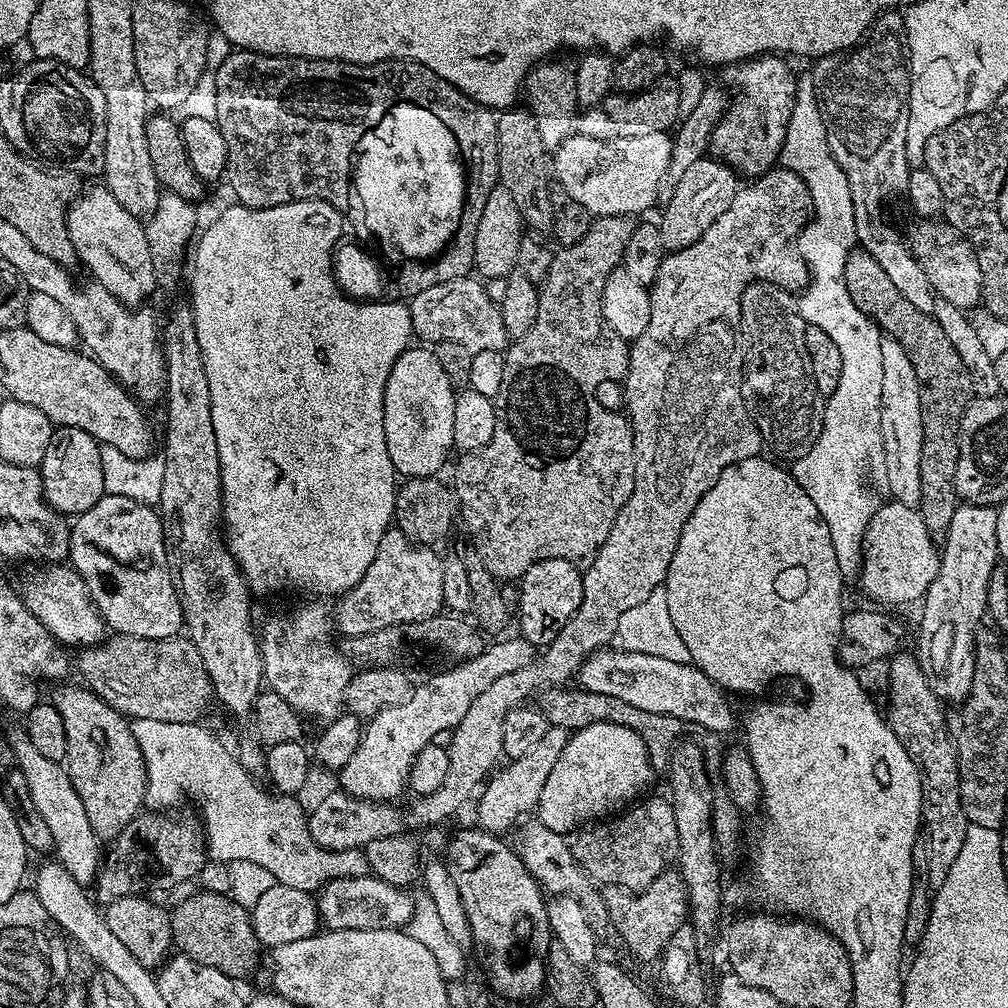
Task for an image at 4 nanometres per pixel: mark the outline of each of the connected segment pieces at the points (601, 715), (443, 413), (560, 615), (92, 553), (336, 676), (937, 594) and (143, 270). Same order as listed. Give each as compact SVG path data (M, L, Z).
M562 686L550 696L543 698L540 709L547 718L549 725L565 728L569 732L592 725L594 722L610 721L615 725L626 726L634 730L643 740L647 748L647 756L653 769L662 770L667 767L672 751L685 735L686 725L683 720L669 715L651 713L650 710L639 709L622 698L611 697L610 694L594 694L576 686Z
M409 346L394 362L390 378L384 391L384 429L386 430L386 450L390 450L392 464L404 478L436 476L439 468L448 460L448 452L453 451L454 442L454 402L457 389L446 378L446 370L438 362L435 351L428 346Z
M546 558L542 562L534 562L534 566L530 566L530 570L526 570L526 574L520 577L518 587L521 592L518 632L524 639L537 646L547 646L551 640L558 638L562 626L570 622L570 618L576 613L584 597L584 578L581 569L575 564L566 562L566 558Z
M106 494L97 504L90 506L90 510L75 517L70 531L72 537L68 543L68 556L71 567L86 582L105 625L113 633L138 638L170 638L181 635L184 611L168 569L168 555L164 549L164 524L153 505L139 504L134 502L134 498Z
M312 598L309 601L309 604L290 609L285 616L272 616L265 622L264 632L262 628L259 637L264 684L286 698L286 702L290 702L301 717L309 721L331 722L345 711L344 695L354 668L340 655L334 640L332 644L333 609L327 608L323 599Z
M965 503L956 507L954 518L950 518L948 533L942 541L940 569L934 582L930 582L926 590L922 601L924 609L920 612L920 669L924 671L926 682L936 699L945 705L963 704L964 699L970 694L972 683L976 681L976 633L981 627L980 619L985 619L988 610L988 583L999 555L996 508L986 504Z
M99 187L92 188L89 192L88 189L81 191L80 195L73 200L72 205L68 207L68 233L70 234L70 242L74 242L77 261L81 265L84 263L92 271L91 279L95 283L101 284L106 290L110 290L110 294L114 294L114 298L118 298L123 304L129 306L143 305L147 301L144 299L155 288L158 288L156 265L153 264L150 254L147 227L139 217L123 209L118 203L118 198L114 198L114 194L110 194L108 187Z

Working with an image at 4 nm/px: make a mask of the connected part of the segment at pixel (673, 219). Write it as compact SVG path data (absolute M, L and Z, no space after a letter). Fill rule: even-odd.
M705 158L694 162L671 185L672 197L664 208L664 213L658 219L660 237L668 252L677 252L702 238L706 229L713 224L714 218L719 218L734 202L734 194L738 190L737 173L728 165L715 158Z

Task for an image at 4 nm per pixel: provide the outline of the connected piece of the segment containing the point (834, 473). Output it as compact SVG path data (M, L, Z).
M840 184L840 188L816 188L812 215L798 237L798 254L808 267L809 279L799 293L798 311L805 325L813 324L818 330L826 330L834 346L838 346L838 354L842 354L842 374L838 378L838 390L826 398L818 442L814 442L814 446L791 465L790 471L798 486L810 494L810 502L818 506L818 514L822 514L822 522L826 522L826 530L830 530L838 570L845 581L852 582L859 577L860 563L864 561L866 526L878 507L878 499L864 475L868 472L872 451L877 451L880 442L882 333L869 316L854 306L854 298L850 298L846 290L846 258L858 244L856 226L824 224L824 204L820 204L820 196L830 194L850 194L850 186L844 188L844 184Z

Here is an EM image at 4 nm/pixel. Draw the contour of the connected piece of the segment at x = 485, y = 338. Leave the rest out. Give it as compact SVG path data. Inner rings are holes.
M467 274L427 287L411 297L408 305L413 335L423 343L458 342L473 353L484 350L503 353L510 343L506 326L502 326L500 305L488 298L484 282L477 277Z

